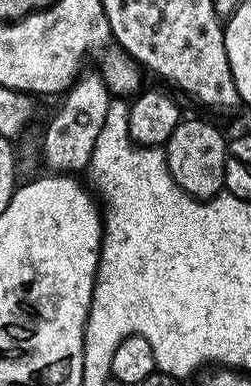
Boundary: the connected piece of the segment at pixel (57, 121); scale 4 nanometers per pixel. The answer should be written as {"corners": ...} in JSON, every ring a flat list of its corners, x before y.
{"corners":[[98,72,75,78,71,88,62,94,59,110,51,117,43,133,43,161,55,175,79,175,90,166,93,147,101,127,105,123,105,111,109,111,113,94]]}

